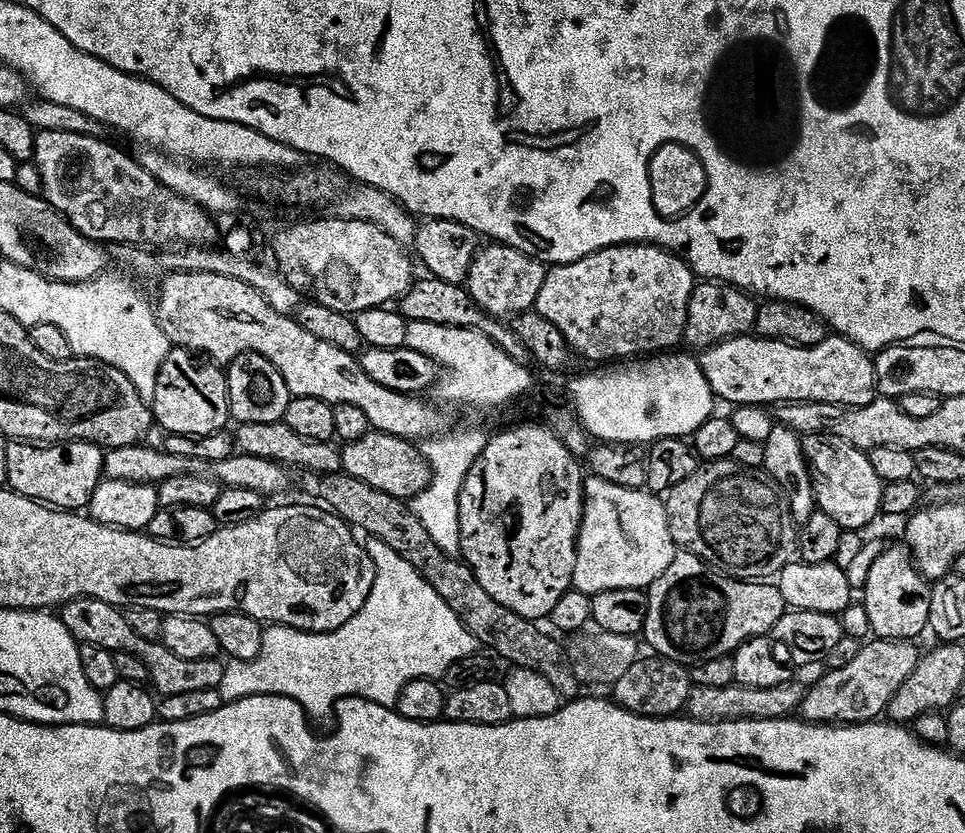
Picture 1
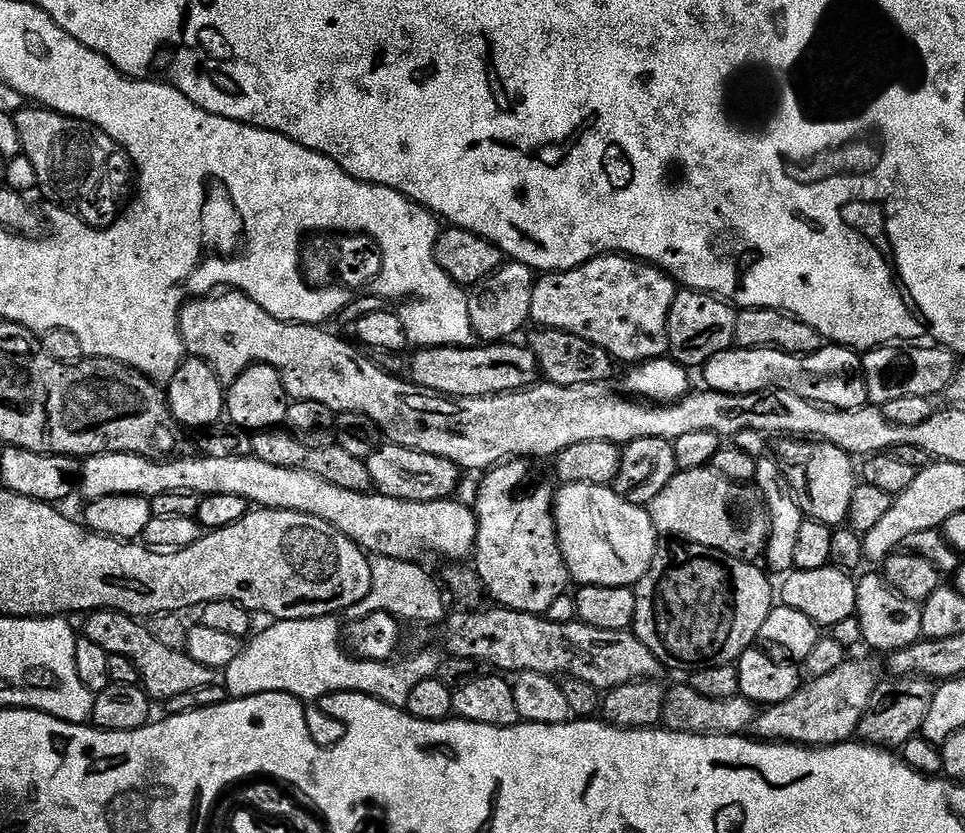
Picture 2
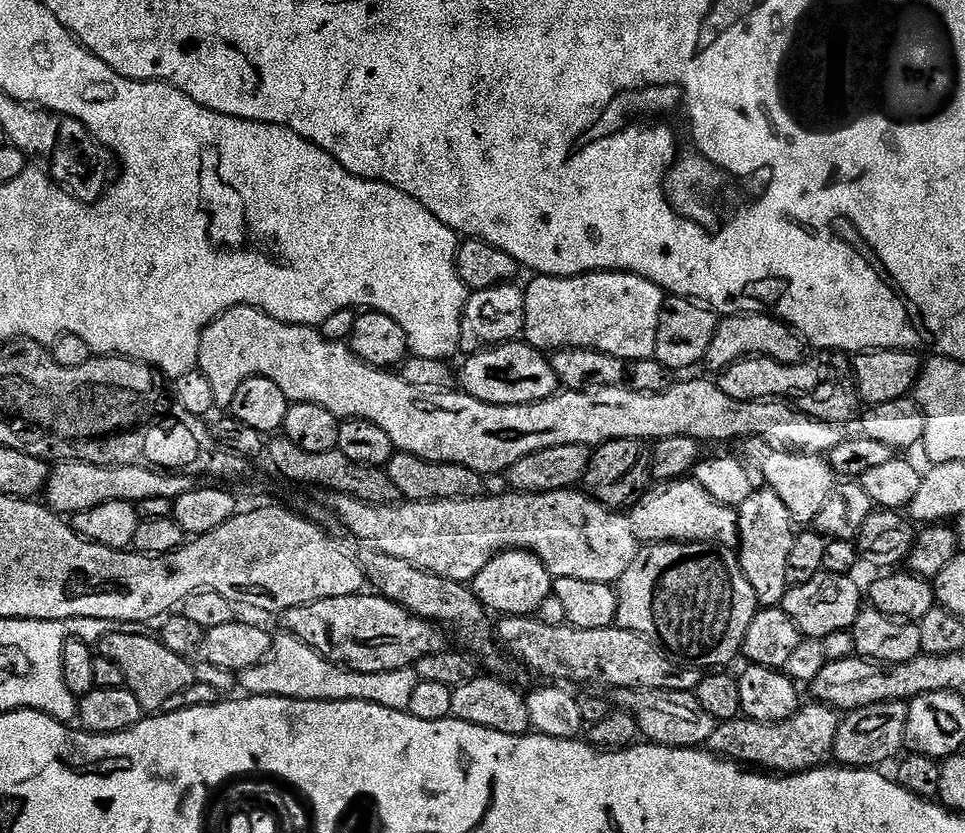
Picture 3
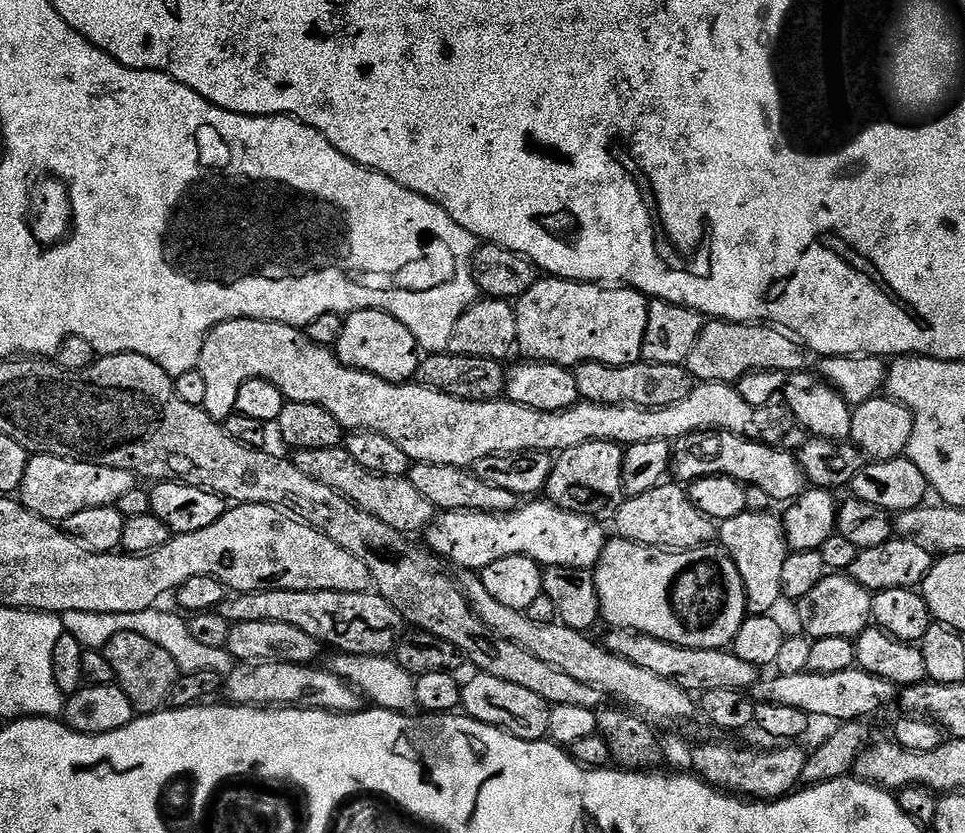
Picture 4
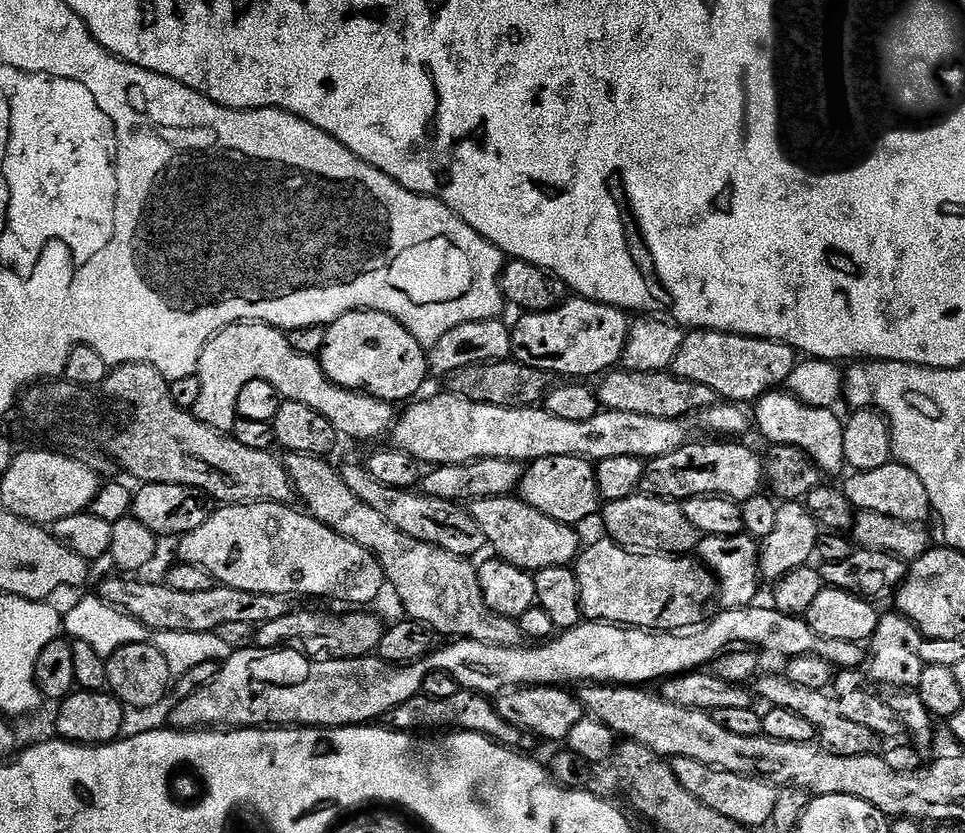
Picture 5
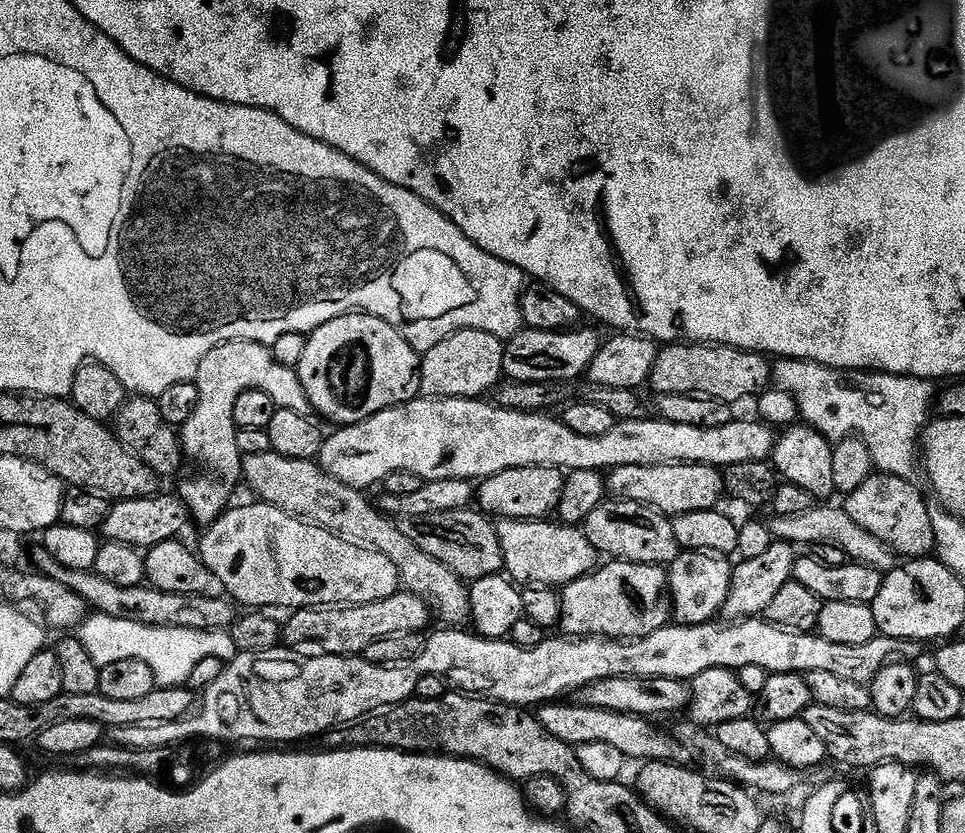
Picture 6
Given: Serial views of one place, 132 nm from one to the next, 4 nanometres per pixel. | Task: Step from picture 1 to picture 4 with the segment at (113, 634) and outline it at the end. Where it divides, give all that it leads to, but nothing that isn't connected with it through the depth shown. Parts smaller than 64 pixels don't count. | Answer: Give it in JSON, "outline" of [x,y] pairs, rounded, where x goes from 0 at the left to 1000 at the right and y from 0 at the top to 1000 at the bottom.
{"outline":[[[139,759],[122,760],[109,774],[107,784],[118,804],[119,820],[131,833],[131,838],[135,838],[138,856],[159,860],[177,842],[178,830],[189,808],[180,790],[176,790],[168,776],[160,776],[160,771]]]}

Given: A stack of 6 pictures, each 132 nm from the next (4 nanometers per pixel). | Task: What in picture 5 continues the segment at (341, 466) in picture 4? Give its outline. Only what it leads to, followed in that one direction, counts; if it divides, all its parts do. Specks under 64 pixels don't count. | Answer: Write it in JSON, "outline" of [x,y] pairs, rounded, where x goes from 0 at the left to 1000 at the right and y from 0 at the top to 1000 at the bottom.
{"outline":[[[376,556],[359,558],[354,562],[354,570],[359,583],[363,583],[363,588],[367,588],[367,593],[371,593],[375,603],[379,603],[379,607],[388,607],[388,612],[392,612],[392,617],[396,617],[400,627],[408,627],[408,631],[412,631],[417,641],[425,641],[425,646],[433,646],[466,665],[482,670],[492,669],[492,663],[503,654],[504,649],[495,627],[491,627],[488,613],[481,611],[480,615],[476,604],[453,595],[432,593],[427,588],[396,583],[396,579],[392,579],[382,569]]]}

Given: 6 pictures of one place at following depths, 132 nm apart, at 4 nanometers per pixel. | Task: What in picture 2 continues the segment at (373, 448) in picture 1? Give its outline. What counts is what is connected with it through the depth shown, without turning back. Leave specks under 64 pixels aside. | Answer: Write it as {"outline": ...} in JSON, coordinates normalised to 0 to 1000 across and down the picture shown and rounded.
{"outline":[[[395,532],[394,539],[383,545],[380,552],[385,585],[400,598],[412,598],[421,603],[450,603],[462,600],[474,594],[479,563],[462,550],[434,543],[416,533]]]}

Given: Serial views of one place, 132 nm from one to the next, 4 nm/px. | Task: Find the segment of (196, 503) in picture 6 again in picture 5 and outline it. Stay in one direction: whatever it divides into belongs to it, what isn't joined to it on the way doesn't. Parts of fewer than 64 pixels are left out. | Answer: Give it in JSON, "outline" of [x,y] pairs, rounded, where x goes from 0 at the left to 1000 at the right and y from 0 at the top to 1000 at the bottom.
{"outline":[[[254,387],[230,395],[209,420],[205,450],[209,459],[209,473],[205,473],[201,498],[207,508],[225,519],[239,520],[247,503],[247,472],[251,463],[255,463],[255,459],[264,456],[285,461],[290,467],[291,477],[313,483],[313,487],[321,487],[321,492],[330,492],[330,497],[334,497],[348,513],[353,525],[390,528],[408,509],[405,484],[344,461],[338,454],[328,429],[307,426],[297,402],[280,389]]]}

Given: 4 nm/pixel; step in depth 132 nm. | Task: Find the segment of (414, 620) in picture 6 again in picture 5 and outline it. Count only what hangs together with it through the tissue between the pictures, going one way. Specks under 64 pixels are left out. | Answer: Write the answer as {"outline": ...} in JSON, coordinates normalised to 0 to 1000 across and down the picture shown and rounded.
{"outline":[[[304,732],[296,742],[284,742],[284,747],[268,750],[263,759],[263,773],[266,778],[304,778],[314,783],[324,792],[362,792],[368,788],[384,788],[394,777],[394,767],[398,765],[399,750],[394,750],[390,739],[384,739],[381,732],[365,732],[362,739],[339,739],[336,735],[311,735]]]}

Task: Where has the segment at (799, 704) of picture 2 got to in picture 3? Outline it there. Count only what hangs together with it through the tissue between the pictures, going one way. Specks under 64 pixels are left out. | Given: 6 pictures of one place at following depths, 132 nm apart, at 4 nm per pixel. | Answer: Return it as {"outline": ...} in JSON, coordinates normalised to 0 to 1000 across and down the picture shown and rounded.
{"outline":[[[834,844],[822,860],[805,869],[774,862],[743,868],[740,881],[734,887],[733,902],[800,929],[838,927],[840,922],[851,921],[862,906],[873,860],[867,851],[856,845],[840,844]]]}

